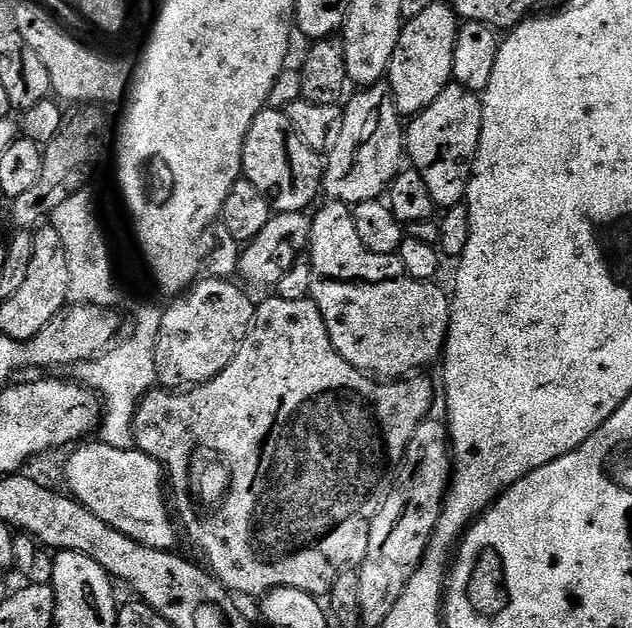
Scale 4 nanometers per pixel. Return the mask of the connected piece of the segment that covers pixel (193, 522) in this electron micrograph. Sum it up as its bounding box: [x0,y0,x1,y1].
[133,296,433,596]

